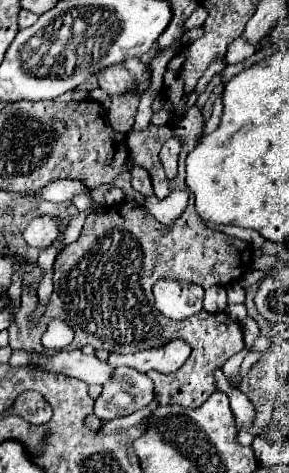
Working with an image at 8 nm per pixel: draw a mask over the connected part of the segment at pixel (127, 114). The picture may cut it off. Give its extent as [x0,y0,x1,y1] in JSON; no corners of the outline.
[109,95,139,133]

